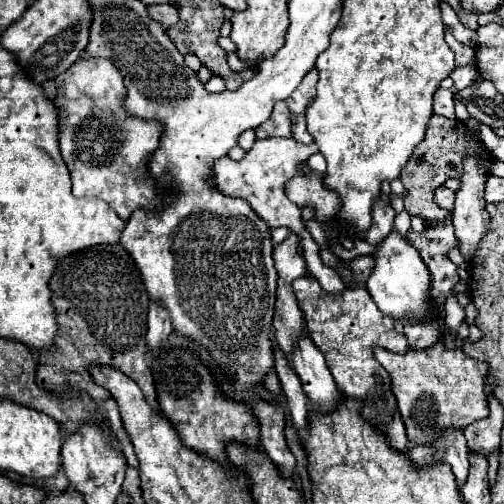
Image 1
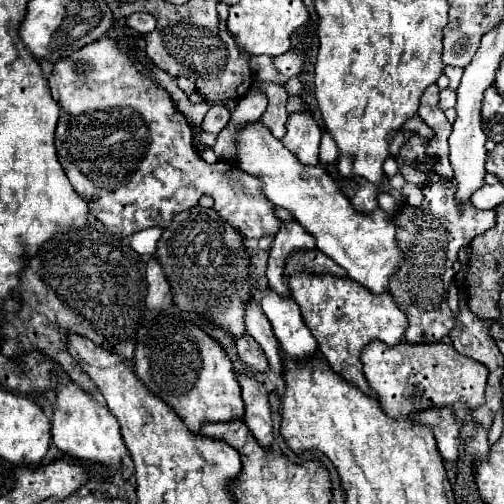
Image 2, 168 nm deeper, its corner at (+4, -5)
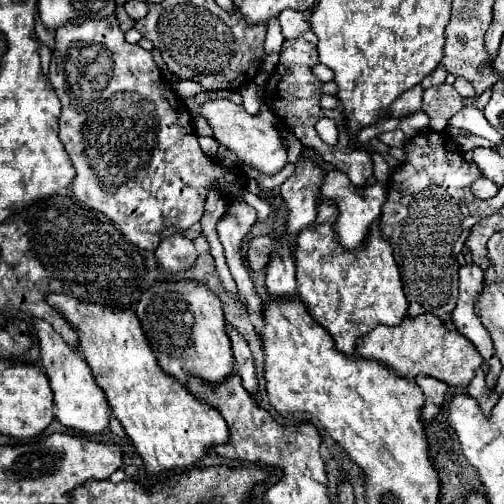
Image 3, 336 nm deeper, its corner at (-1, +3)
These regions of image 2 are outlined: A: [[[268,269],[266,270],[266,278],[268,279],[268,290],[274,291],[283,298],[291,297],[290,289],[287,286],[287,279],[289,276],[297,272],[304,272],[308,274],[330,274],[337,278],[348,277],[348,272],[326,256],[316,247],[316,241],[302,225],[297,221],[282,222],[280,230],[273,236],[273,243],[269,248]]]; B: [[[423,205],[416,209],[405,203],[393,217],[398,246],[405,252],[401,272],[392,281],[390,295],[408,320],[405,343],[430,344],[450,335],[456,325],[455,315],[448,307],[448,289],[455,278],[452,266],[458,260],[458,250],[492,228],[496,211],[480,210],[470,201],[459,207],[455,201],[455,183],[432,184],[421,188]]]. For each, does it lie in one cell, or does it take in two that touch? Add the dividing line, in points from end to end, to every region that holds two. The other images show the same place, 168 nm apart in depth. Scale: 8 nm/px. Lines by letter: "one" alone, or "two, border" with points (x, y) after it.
A: two, border (316, 249), (294, 251), (285, 261), (283, 276), (286, 279)
B: one

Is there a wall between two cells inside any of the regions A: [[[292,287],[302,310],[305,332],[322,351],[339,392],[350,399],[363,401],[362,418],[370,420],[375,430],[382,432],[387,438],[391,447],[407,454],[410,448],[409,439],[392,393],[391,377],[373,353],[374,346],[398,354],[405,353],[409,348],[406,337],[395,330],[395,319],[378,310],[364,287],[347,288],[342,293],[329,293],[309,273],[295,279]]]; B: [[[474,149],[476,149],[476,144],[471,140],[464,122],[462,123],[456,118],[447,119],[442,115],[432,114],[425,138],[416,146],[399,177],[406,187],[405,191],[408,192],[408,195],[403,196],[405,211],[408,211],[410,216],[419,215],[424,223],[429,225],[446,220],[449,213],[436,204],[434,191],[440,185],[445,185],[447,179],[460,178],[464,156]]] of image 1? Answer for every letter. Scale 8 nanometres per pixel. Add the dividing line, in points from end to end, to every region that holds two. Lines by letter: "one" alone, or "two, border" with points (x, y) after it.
A: one
B: one

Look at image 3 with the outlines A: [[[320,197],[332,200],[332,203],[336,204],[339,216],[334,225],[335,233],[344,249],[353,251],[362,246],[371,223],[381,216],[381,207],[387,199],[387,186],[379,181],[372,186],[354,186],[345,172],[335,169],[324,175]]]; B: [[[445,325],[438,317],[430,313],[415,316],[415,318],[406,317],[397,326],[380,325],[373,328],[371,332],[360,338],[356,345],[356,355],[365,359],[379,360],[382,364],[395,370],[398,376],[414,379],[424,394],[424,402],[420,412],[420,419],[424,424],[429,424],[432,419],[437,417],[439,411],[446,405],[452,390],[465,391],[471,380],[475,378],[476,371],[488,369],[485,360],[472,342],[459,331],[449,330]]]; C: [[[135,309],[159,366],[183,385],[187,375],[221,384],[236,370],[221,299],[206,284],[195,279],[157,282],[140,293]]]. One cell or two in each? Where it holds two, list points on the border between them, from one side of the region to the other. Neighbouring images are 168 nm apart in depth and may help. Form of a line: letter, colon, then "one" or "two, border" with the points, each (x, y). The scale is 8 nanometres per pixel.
A: one
B: two, border (413, 378), (418, 374), (430, 375), (443, 381), (451, 390)
C: one

